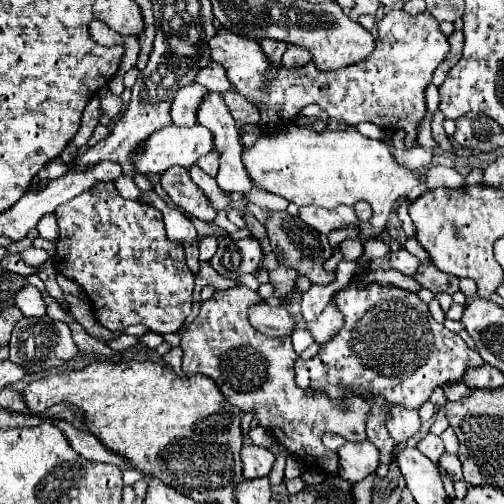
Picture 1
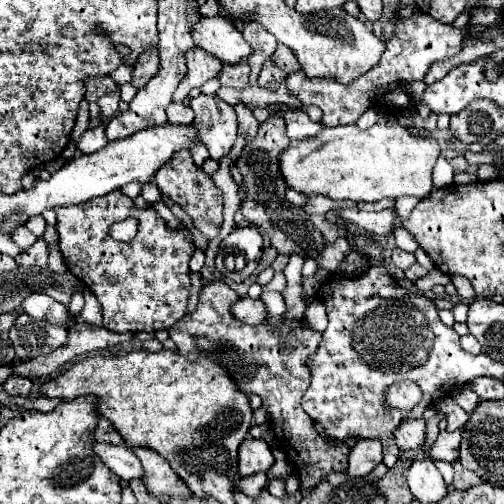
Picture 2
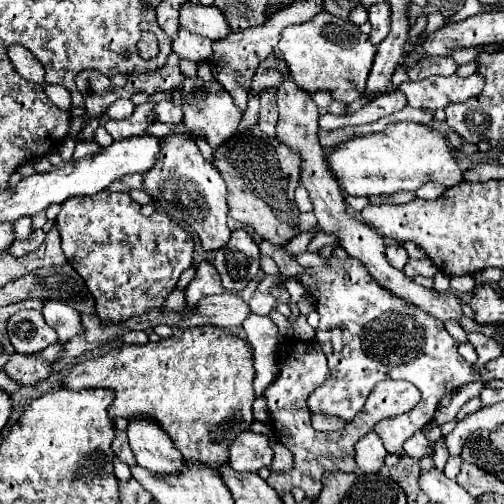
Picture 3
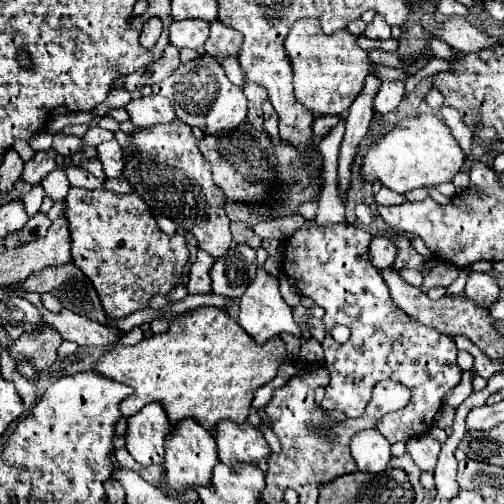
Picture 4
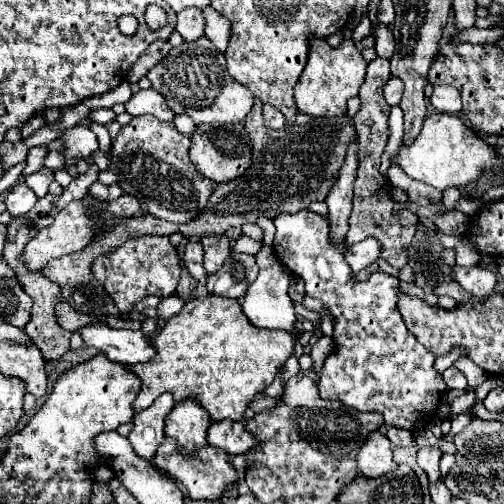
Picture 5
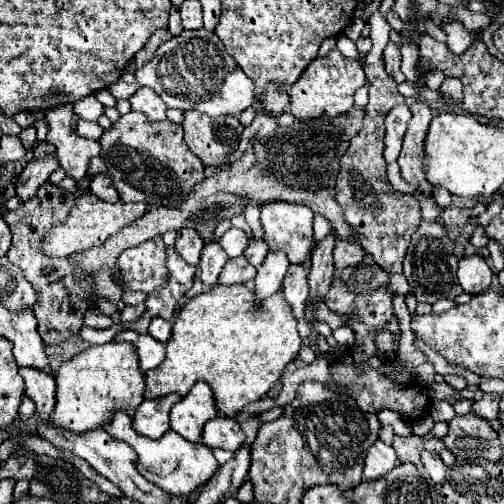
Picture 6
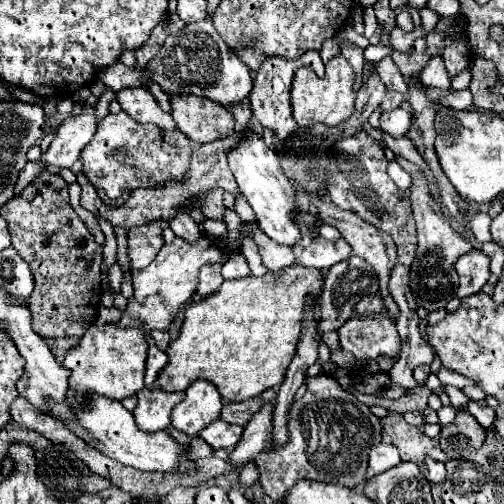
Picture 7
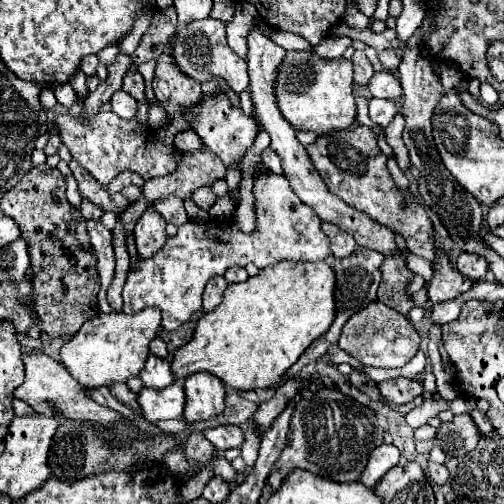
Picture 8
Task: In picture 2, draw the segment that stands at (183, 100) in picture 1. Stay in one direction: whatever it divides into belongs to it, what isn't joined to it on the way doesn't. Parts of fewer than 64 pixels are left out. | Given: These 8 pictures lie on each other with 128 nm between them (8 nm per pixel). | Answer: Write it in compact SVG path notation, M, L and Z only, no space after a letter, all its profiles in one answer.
M172 102L168 106L168 120L172 124L192 124L194 112L190 106L184 106L182 102Z

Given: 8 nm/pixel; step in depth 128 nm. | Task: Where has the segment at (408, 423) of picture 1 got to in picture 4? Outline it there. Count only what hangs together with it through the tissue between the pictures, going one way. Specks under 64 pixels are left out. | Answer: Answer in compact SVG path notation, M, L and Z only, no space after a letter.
M422 434L408 440L406 446L408 446L408 454L412 456L412 460L420 470L434 470L440 452L440 442L436 442L428 434Z

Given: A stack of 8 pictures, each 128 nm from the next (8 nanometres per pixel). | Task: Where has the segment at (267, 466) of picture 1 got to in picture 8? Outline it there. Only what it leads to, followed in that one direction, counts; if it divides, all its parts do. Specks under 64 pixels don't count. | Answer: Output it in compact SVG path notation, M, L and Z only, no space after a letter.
M216 426L210 430L202 432L214 448L218 450L230 450L230 448L238 448L244 442L244 434L238 426Z

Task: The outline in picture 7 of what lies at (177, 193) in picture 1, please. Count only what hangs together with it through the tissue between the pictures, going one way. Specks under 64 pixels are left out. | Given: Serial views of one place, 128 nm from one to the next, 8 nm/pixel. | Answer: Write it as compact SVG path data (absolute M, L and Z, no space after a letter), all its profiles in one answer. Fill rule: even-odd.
M126 112L108 114L100 122L92 142L86 144L82 150L84 174L90 178L90 182L96 188L102 188L106 196L112 200L120 198L122 194L132 194L138 188L164 188L164 184L170 184L170 182L182 184L188 178L190 154L192 154L192 144L180 130L162 130L162 128L156 128L154 124L140 124L132 120ZM204 264L200 268L200 276L198 276L198 288L196 288L196 294L200 298L216 292L216 288L220 288L220 284L224 282L222 274L220 274L220 268L222 264Z

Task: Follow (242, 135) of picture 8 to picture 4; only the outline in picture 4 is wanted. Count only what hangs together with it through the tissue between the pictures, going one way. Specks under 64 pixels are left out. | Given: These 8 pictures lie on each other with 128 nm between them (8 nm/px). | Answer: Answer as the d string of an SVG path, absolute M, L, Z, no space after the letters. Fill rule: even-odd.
M306 220L302 230L298 230L284 244L282 270L288 278L296 280L296 288L300 290L302 296L310 296L326 312L322 318L324 328L326 328L326 338L322 340L322 348L324 348L324 366L330 372L330 384L326 386L326 394L320 404L322 408L340 410L348 418L358 418L364 412L368 400L372 398L372 388L376 382L394 378L412 390L412 400L406 408L402 408L400 412L390 412L388 416L382 416L382 420L378 422L378 432L390 444L394 444L400 440L406 442L412 436L420 436L430 430L434 416L438 414L438 410L442 406L444 394L460 382L462 370L456 364L456 344L454 344L452 336L446 336L434 328L420 324L418 320L404 314L392 302L382 276L378 274L378 270L372 266L372 262L368 258L368 244L370 244L368 232L364 232L362 228L348 226L348 224L336 224L332 228L318 230L318 228L312 228L310 220ZM336 324L344 324L350 328L352 334L350 334L348 342L338 344L332 338L330 330Z

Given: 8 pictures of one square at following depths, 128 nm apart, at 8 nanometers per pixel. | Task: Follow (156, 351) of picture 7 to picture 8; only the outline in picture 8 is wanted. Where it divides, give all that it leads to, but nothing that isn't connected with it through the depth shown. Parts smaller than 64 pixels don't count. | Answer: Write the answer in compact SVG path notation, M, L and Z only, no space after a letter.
M150 354L146 360L146 366L144 366L144 372L140 372L140 380L148 388L164 388L164 386L172 384L174 376L172 376L168 360Z

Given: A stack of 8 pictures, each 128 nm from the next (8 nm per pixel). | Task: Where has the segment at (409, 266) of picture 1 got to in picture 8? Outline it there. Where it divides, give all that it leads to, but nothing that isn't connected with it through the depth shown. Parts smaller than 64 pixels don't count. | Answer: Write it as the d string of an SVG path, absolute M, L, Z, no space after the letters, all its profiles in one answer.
M268 174L260 184L254 184L254 198L256 200L256 212L258 212L258 226L252 236L244 232L236 232L232 228L232 222L222 222L222 224L184 224L178 228L178 234L168 238L166 244L160 248L160 252L148 260L140 260L134 270L128 272L128 280L122 292L124 298L124 314L136 314L148 306L156 306L162 312L162 328L164 330L176 330L180 324L190 320L192 314L202 310L202 290L206 282L214 274L224 274L230 266L246 266L246 264L256 264L258 268L272 266L276 262L288 260L288 262L318 262L318 260L328 260L332 256L332 250L328 246L328 236L321 230L322 220L312 208L306 208L304 202L292 192L286 176L278 174Z

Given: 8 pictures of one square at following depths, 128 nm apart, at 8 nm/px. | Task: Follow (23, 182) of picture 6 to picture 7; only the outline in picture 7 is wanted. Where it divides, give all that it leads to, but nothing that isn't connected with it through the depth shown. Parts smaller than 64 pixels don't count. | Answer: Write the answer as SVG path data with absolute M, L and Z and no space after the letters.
M92 106L88 108L88 112L64 120L64 124L56 132L54 142L40 156L42 170L46 170L50 164L58 168L70 168L72 160L80 158L82 148L92 140L96 132L94 114L96 114L96 108Z

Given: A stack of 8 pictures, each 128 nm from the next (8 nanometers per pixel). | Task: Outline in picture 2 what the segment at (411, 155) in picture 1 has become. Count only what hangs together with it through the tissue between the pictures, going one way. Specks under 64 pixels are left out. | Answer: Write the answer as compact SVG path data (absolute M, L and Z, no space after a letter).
M441 155L435 163L432 177L433 184L435 184L434 186L438 189L446 188L446 186L452 186L454 177L453 167Z

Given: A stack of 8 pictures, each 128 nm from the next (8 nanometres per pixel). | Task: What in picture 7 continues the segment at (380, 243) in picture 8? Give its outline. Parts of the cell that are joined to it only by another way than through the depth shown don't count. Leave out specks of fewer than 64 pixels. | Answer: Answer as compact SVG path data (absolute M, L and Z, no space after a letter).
M316 50L305 52L295 61L268 60L268 64L264 64L264 68L260 68L260 72L256 72L256 76L254 76L254 88L250 92L252 118L254 118L254 122L258 126L274 130L274 134L276 134L276 150L280 150L280 140L284 140L284 136L290 136L292 132L298 130L298 124L294 122L292 108L290 108L290 86L292 86L292 78L294 78L296 68L301 66L309 66L320 78L324 76L325 65L320 52Z

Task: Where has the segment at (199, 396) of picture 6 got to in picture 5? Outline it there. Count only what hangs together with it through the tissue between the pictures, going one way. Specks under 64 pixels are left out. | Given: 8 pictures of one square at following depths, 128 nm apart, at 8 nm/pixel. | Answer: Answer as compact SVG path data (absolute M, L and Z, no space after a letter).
M194 400L178 402L166 416L164 434L178 442L178 450L184 456L194 456L198 448L206 446L206 430L210 416Z

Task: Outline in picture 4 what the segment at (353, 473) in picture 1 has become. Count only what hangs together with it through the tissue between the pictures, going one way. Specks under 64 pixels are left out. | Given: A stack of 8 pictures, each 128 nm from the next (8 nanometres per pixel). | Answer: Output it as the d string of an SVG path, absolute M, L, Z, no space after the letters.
M364 430L356 432L356 436L350 442L352 458L358 464L360 472L380 474L386 470L390 462L390 444L384 440L384 436L378 430Z

